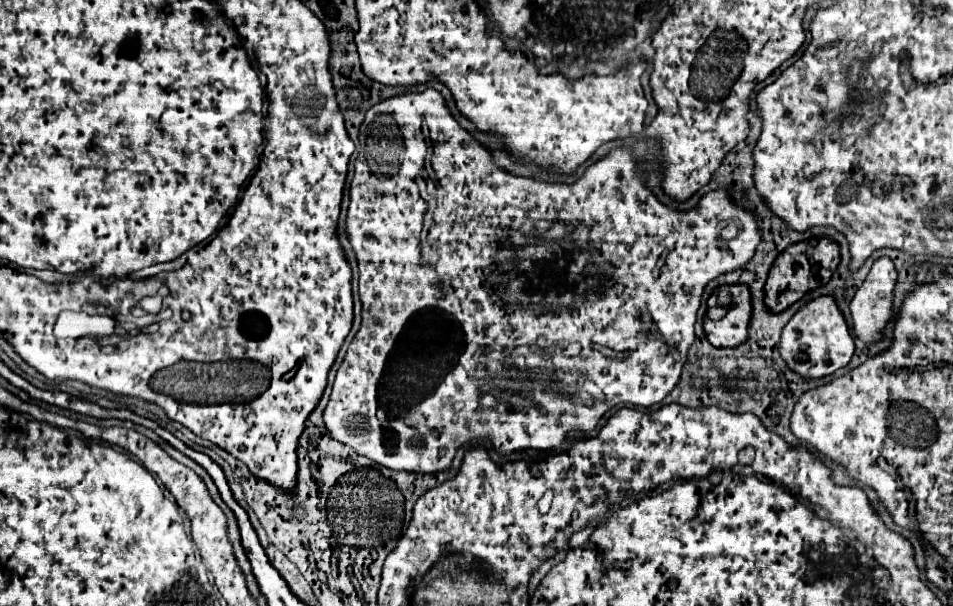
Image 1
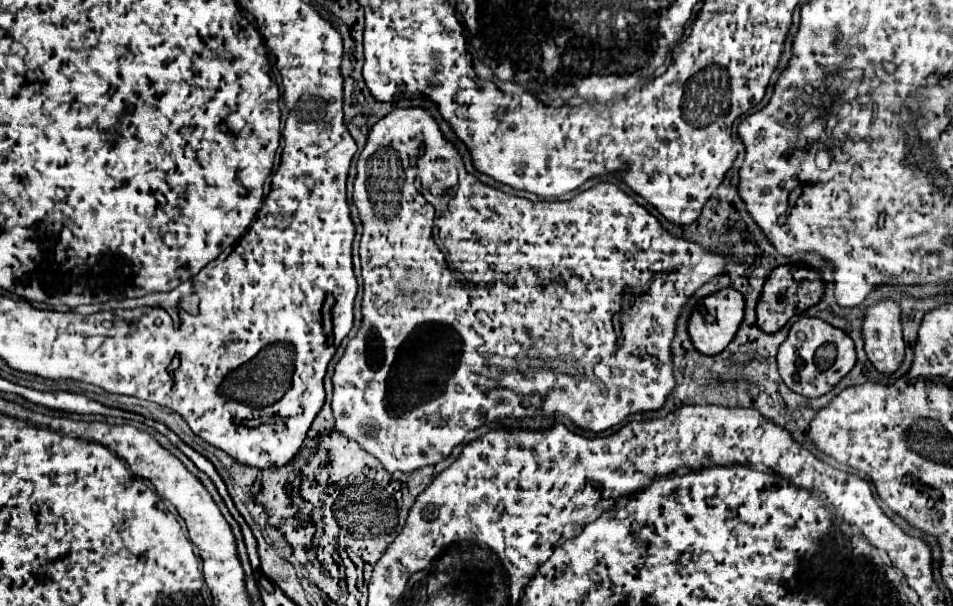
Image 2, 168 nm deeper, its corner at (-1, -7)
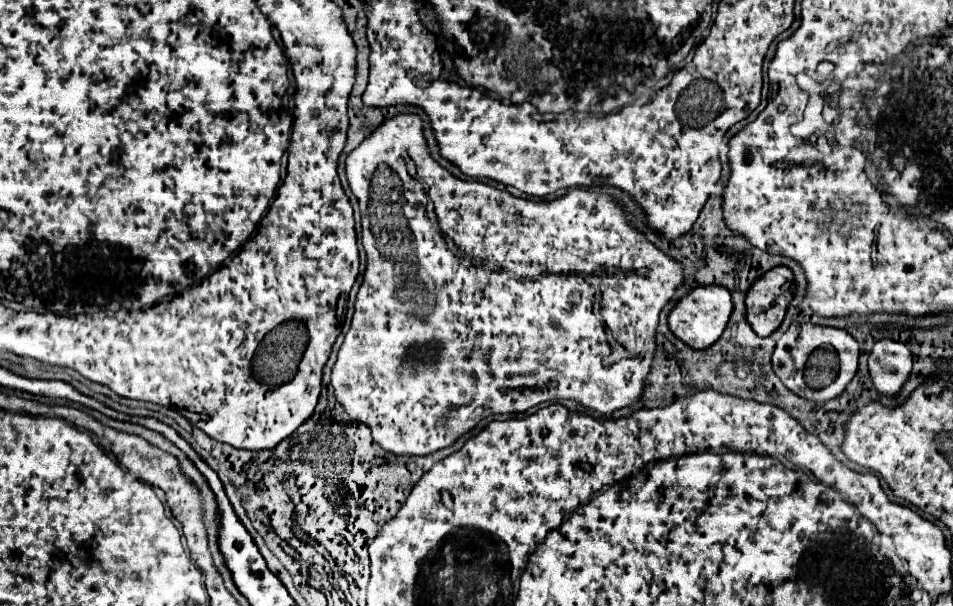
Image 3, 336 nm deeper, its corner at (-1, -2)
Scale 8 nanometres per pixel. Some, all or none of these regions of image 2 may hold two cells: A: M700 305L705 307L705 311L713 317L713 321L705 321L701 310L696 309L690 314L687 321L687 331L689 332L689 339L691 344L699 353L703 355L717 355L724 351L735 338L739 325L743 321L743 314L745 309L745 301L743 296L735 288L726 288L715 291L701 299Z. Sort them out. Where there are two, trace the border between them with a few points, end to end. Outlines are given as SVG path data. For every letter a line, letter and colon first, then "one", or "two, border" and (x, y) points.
A: one

